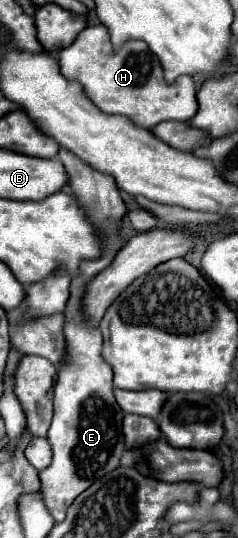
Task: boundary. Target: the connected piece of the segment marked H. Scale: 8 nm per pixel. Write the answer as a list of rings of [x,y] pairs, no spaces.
[[[97,24],[97,26],[87,26],[83,32],[79,32],[79,36],[75,38],[75,42],[67,48],[63,48],[59,52],[59,68],[61,74],[67,80],[77,80],[85,92],[85,96],[101,110],[107,114],[123,114],[127,118],[131,118],[135,124],[141,124],[143,128],[153,128],[159,122],[165,120],[191,120],[197,112],[197,86],[195,80],[191,76],[179,76],[173,84],[167,84],[163,78],[163,68],[159,58],[139,40],[131,40],[129,44],[125,44],[121,50],[115,50],[109,42],[109,34],[107,28]]]

